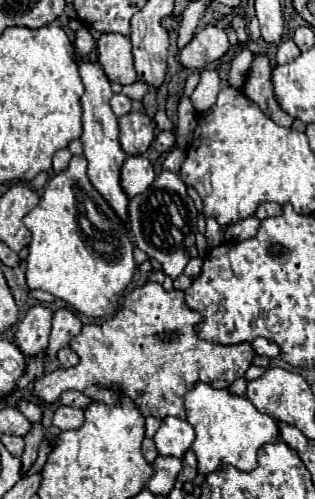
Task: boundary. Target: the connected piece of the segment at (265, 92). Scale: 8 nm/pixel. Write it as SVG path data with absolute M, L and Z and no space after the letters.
M254 54L250 72L244 78L244 86L240 88L240 92L244 96L248 96L252 102L256 102L262 112L272 118L276 124L280 126L290 126L292 124L292 116L288 116L276 96L274 96L274 86L272 86L272 70L274 66L270 64L270 58L266 54Z

